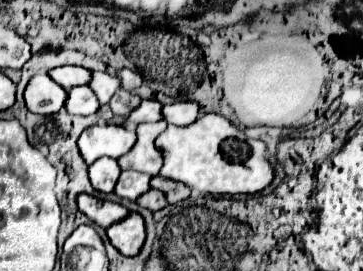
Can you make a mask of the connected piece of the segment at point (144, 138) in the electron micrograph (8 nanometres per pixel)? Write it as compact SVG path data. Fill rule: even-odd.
M165 120L151 122L151 124L139 124L135 146L131 148L131 152L123 154L117 160L121 170L137 170L137 172L145 172L149 176L157 176L157 172L163 164L163 158L153 142L165 128L167 128Z

